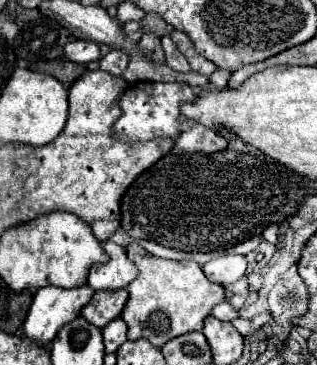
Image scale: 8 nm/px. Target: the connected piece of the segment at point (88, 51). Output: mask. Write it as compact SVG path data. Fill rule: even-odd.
M74 40L64 46L64 54L68 60L76 64L88 64L92 60L100 60L100 48L88 40Z

